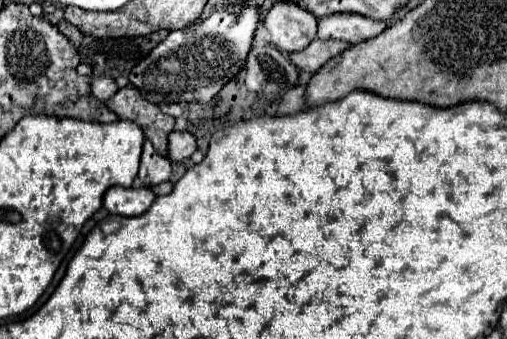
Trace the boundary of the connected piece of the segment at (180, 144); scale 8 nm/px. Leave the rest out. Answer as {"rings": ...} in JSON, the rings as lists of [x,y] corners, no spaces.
{"rings":[[[172,131],[168,137],[168,159],[172,163],[182,163],[196,151],[196,139],[188,131]]]}

